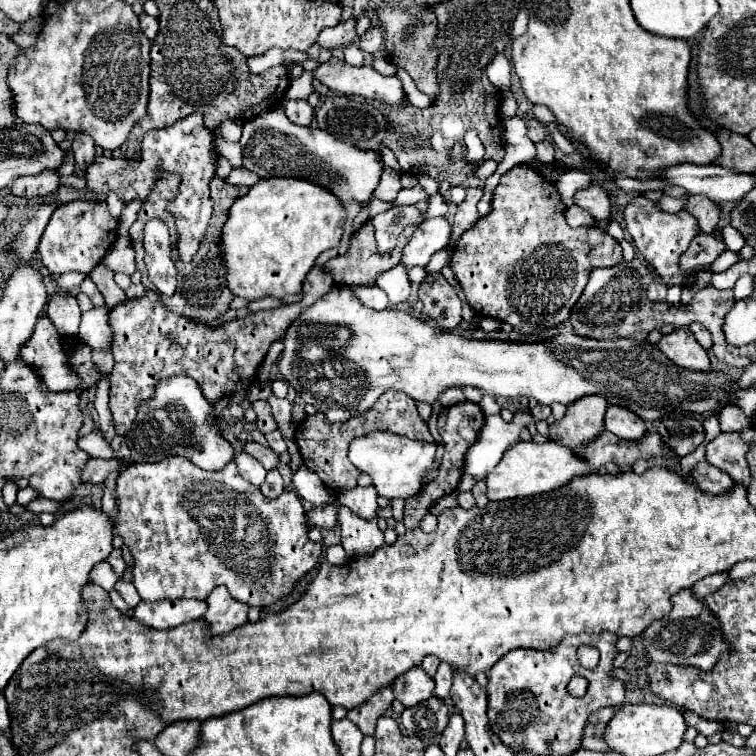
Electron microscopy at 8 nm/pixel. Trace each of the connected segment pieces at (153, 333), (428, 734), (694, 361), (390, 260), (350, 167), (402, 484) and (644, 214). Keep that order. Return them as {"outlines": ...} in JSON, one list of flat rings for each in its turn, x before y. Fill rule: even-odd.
{"outlines":[[[313,268,305,278,305,294,297,304,281,306,267,312,251,312,245,318,225,322,225,326,209,328,193,322,185,316,169,312,159,294,149,290,143,298,125,300,109,312,109,324,113,330,113,358,115,366,109,376,113,422,119,436,125,436,133,424,141,404,155,396,155,386,171,376,189,376,197,380,203,396,209,404,215,404,225,394,233,398,241,390,247,392,253,378,269,350,269,344,285,336,291,322,319,298,331,292,333,280,323,268]],[[431,696,429,700,407,708,401,714,401,724,407,734,417,734,423,738,426,747,435,743,435,738,443,734,449,722,449,710,445,702,437,696]],[[677,328,669,334,665,334,659,342,657,348,673,360,677,366,685,370,697,370,697,372,707,372,709,370,709,356,707,350,695,342,693,334,687,328]],[[367,222,353,236,351,248,347,254,335,258,333,266,325,266,336,284,346,286,374,285,375,276,383,270,389,270,401,260,401,252,391,252,391,256,379,256,373,246,373,226]],[[281,108,263,112,251,122,245,122,241,146,243,168,255,172,259,178,307,178,311,182,317,182,319,186,333,190,333,194,337,194,343,202,349,202,351,198,367,202,383,170,379,162,379,152,357,150,355,146,333,138,325,130,293,124]],[[373,432,351,442,349,460,361,472,373,478,373,486,377,488,379,496,393,500,393,498,409,498,419,492,423,478,431,472,435,464,435,450,437,450,435,442,411,440,391,432]],[[635,196,625,208,625,228,631,234,633,244,637,246,639,254,655,268,655,272,663,278,663,282,667,286,671,286,671,284,685,286,691,280,691,274,681,272,681,268,677,264,679,254,687,250,689,242,697,234,697,220,687,210,669,214,669,212,659,210,655,202,649,202,643,196]]]}

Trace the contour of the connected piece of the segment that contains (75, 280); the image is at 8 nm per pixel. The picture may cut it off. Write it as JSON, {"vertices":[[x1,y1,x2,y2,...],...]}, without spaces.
{"vertices":[[67,272,67,274,61,274,61,276,55,276,55,286,57,286,57,290,63,290,63,292,77,292,77,288,81,286,81,282,85,278,87,278,85,274]]}

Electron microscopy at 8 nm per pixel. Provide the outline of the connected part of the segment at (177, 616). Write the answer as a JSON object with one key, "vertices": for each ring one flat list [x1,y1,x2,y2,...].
{"vertices":[[161,600,161,602,139,602,133,610,133,618,155,630,169,630,185,622,203,618,207,612,205,600]]}

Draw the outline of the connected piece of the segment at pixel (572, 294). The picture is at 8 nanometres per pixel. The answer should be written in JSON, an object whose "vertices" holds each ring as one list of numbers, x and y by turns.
{"vertices":[[517,164,507,170,495,186,493,210,459,238,451,266,469,306,479,316,493,316,509,322,521,336,527,336,567,320,585,288,589,272,593,268,613,266,621,260,621,246,613,236,597,226,569,228,565,222,565,206,557,196,555,184,545,180,533,166]]}

